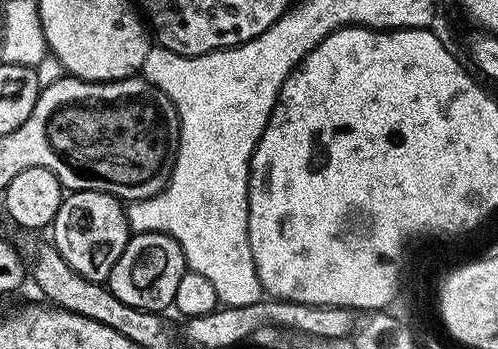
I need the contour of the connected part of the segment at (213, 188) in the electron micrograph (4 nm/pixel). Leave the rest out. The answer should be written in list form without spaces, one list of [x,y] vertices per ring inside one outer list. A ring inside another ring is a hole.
[[[159,47],[149,48],[142,66],[142,75],[153,87],[163,91],[172,101],[172,106],[176,108],[178,144],[174,149],[174,152],[176,152],[176,165],[171,166],[172,178],[156,196],[131,202],[127,206],[126,212],[129,226],[136,233],[165,233],[173,237],[180,245],[182,257],[188,260],[187,268],[198,275],[206,275],[206,279],[210,279],[210,283],[214,283],[217,302],[223,303],[225,306],[233,305],[234,307],[246,307],[247,305],[258,303],[262,299],[262,286],[260,276],[257,275],[254,267],[254,255],[250,251],[250,239],[248,238],[248,174],[252,171],[252,156],[260,137],[264,133],[264,129],[268,126],[272,108],[266,101],[244,101],[244,87],[240,87],[240,85],[224,85],[224,79],[222,81],[210,81],[210,79],[202,79],[202,77],[196,77],[196,75],[192,75],[188,71],[178,69],[176,67],[176,54],[170,55],[169,49],[166,49],[166,55],[162,57]]]

